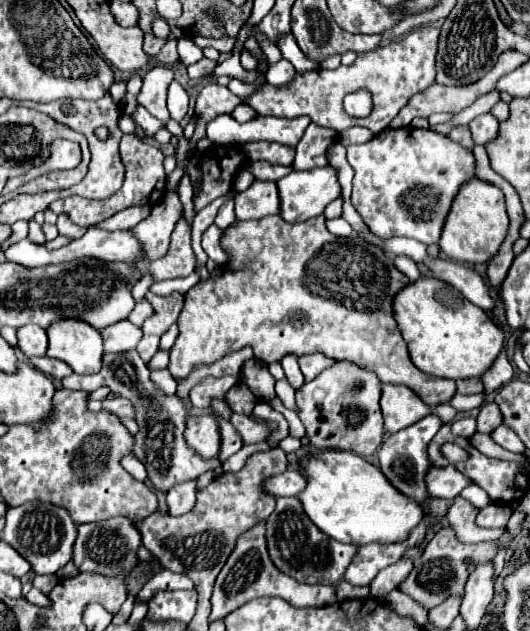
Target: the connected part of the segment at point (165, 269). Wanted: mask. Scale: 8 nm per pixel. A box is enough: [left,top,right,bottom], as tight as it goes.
[148,213,194,281]

